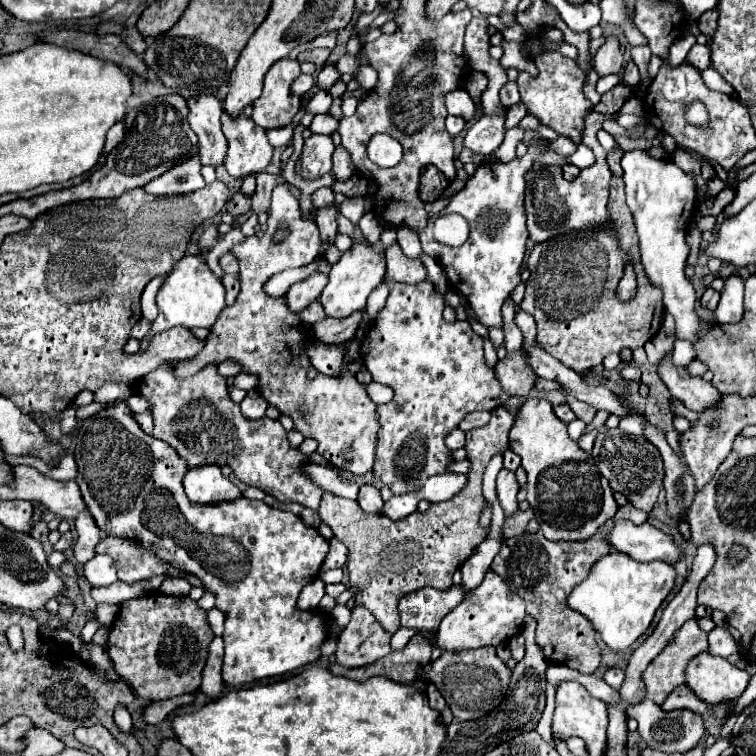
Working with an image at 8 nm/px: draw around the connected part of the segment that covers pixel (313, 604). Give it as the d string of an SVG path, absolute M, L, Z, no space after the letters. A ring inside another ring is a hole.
M316 578L314 582L310 582L308 586L302 588L296 608L298 610L314 610L314 608L318 608L318 602L322 596L324 596L324 582Z

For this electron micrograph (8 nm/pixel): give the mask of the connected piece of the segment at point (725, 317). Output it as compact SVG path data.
M740 274L728 276L724 280L724 290L716 308L716 320L730 324L738 322L744 314L742 300L744 300L744 278Z

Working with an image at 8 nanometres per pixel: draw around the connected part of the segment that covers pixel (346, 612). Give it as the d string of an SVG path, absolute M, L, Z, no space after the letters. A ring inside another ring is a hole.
M338 604L338 606L332 610L332 616L334 616L334 620L338 622L338 626L344 628L344 626L350 622L350 608L344 606L344 604Z

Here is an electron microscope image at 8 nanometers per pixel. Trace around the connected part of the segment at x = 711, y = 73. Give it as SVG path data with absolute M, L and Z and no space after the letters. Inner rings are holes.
M710 67L704 71L699 71L701 78L706 86L718 92L732 95L735 91L734 88L713 68Z

